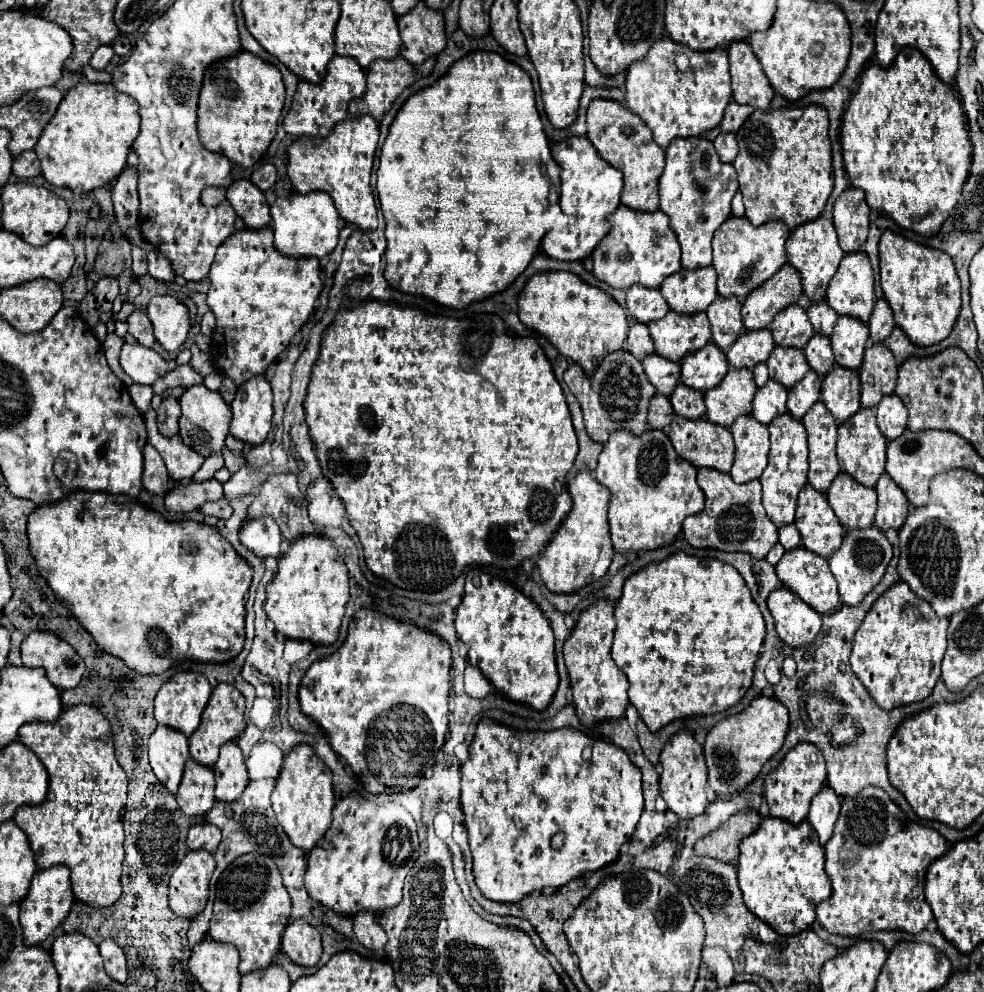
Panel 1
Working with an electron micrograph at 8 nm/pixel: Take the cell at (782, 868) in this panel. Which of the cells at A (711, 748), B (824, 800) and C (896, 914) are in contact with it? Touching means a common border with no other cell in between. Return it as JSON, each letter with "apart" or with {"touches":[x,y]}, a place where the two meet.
{"A":"apart","B":{"touches":[814,832]},"C":{"touches":[829,881]}}

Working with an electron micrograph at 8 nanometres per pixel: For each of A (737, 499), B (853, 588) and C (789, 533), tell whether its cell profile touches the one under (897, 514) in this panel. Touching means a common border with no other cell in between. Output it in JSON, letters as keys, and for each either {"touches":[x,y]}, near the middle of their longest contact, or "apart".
{"A":"apart","B":{"touches":[879,528]},"C":"apart"}

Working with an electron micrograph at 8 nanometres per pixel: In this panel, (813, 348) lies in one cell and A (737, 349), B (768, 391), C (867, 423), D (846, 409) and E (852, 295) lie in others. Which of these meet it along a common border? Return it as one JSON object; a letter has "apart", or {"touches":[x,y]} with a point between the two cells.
{"A":"apart","B":"apart","C":"apart","D":{"touches":[829,370]},"E":"apart"}

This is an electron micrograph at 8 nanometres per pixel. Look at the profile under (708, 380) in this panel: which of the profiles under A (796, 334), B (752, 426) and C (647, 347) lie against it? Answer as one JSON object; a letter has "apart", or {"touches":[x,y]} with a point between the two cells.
{"A":"apart","B":"apart","C":"apart"}

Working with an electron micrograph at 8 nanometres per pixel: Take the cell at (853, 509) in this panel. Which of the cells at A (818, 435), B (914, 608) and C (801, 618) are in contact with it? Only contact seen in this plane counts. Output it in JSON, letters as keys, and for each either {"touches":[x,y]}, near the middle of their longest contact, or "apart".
{"A":{"touches":[832,481]},"B":"apart","C":"apart"}

